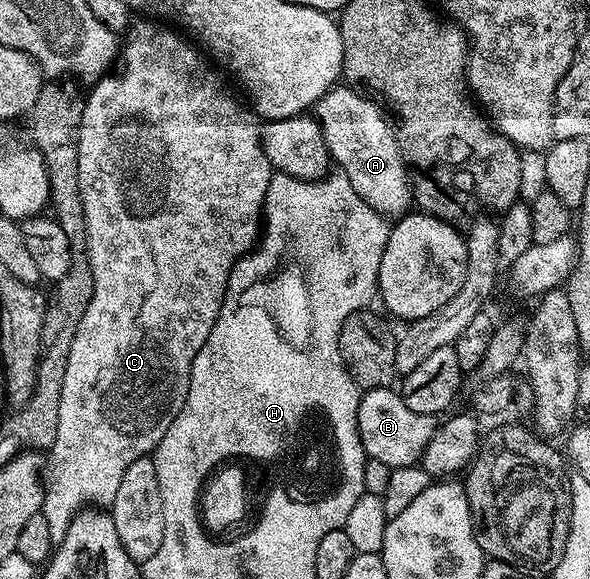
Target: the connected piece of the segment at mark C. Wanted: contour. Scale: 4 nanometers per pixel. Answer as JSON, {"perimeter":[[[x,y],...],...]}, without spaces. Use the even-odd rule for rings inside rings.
{"perimeter":[[[135,22],[133,24],[132,30],[129,32],[129,35],[131,34],[130,40],[128,40],[127,43],[125,40],[124,46],[121,48],[120,67],[122,63],[122,72],[120,72],[119,75],[114,75],[115,73],[107,74],[105,77],[97,80],[97,82],[89,88],[88,94],[85,96],[86,104],[84,105],[84,113],[82,114],[82,120],[80,121],[80,133],[78,134],[80,193],[82,194],[82,200],[84,201],[84,217],[86,218],[86,224],[88,225],[88,251],[90,252],[90,264],[92,265],[92,281],[94,282],[94,288],[92,289],[92,301],[88,301],[88,309],[84,309],[84,321],[80,321],[80,325],[76,329],[76,337],[72,341],[72,349],[68,353],[68,369],[64,369],[64,389],[62,390],[62,396],[60,397],[60,425],[56,429],[56,441],[48,449],[48,478],[44,483],[44,494],[42,496],[42,509],[40,513],[44,517],[44,521],[48,521],[48,529],[51,530],[52,541],[56,545],[64,541],[64,537],[72,525],[72,521],[76,518],[79,511],[85,511],[87,509],[106,509],[109,508],[110,504],[116,501],[116,489],[120,489],[120,480],[124,477],[124,472],[128,469],[128,465],[132,465],[132,461],[136,461],[137,459],[147,458],[147,456],[153,452],[154,448],[158,446],[158,442],[162,440],[164,433],[168,433],[172,421],[176,421],[176,417],[180,413],[180,409],[188,397],[190,374],[192,373],[192,361],[196,361],[196,353],[200,353],[204,341],[208,341],[208,333],[212,333],[212,325],[216,325],[216,317],[220,313],[222,302],[226,300],[226,292],[230,290],[230,274],[232,273],[232,269],[238,264],[240,259],[255,250],[256,244],[260,239],[260,232],[264,227],[264,208],[266,205],[266,194],[268,193],[272,168],[268,161],[268,157],[262,148],[262,127],[260,126],[259,116],[255,114],[249,106],[246,106],[247,108],[241,107],[241,105],[234,100],[234,95],[228,88],[226,88],[225,81],[217,75],[219,72],[207,62],[204,58],[203,52],[199,50],[189,38],[183,37],[177,30],[174,30],[175,32],[165,31],[164,28],[157,27],[157,25],[162,26],[157,22],[142,22],[146,23]]]}

